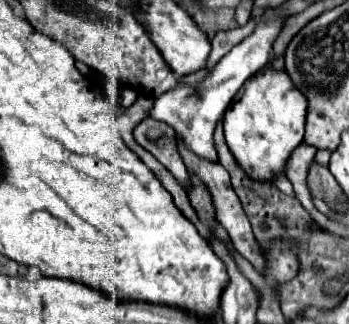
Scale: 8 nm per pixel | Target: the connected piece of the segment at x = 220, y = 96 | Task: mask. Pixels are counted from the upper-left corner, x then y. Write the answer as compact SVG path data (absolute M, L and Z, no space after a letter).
M278 16L274 20L262 20L254 28L254 32L250 36L246 36L238 46L234 46L194 90L190 86L176 86L174 90L170 90L154 100L152 108L148 110L148 116L170 124L178 134L182 134L184 142L188 144L188 148L194 154L198 154L210 162L218 162L218 154L216 154L214 140L212 140L214 126L222 118L224 110L230 106L230 102L236 96L236 92L240 90L240 86L252 74L256 74L258 70L262 70L268 64L272 44L274 44L278 32L282 30L284 20L286 20L286 16Z

